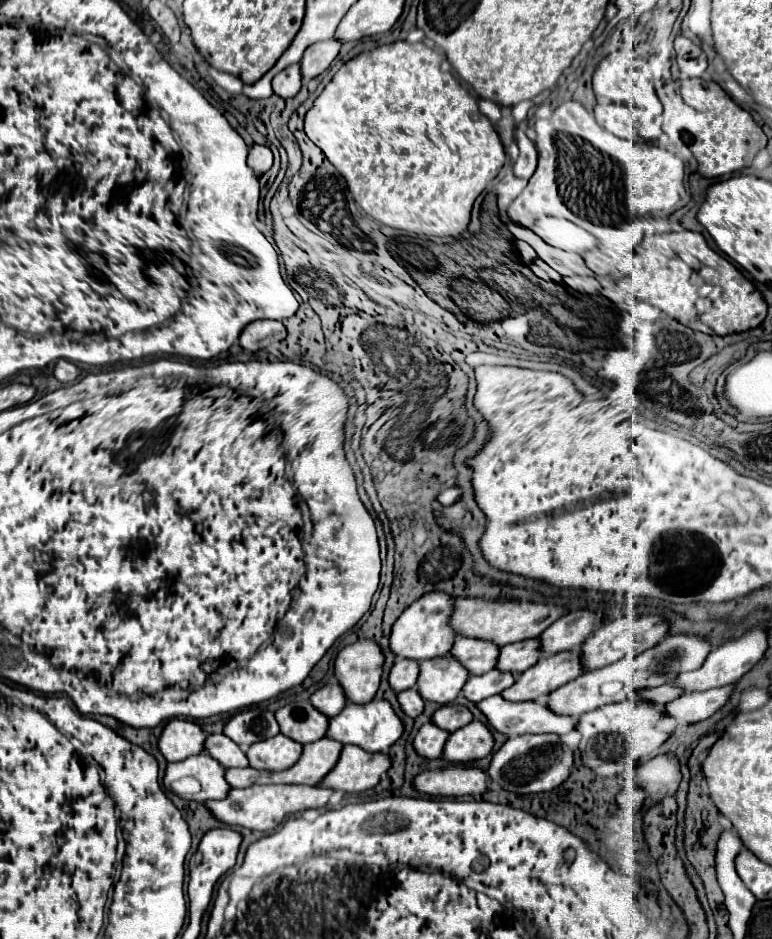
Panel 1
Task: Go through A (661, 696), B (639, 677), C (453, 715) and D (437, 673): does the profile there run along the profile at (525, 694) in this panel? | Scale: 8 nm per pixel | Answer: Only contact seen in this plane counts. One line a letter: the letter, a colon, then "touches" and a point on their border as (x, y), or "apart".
A: apart
B: touches (566, 683)
C: apart
D: apart

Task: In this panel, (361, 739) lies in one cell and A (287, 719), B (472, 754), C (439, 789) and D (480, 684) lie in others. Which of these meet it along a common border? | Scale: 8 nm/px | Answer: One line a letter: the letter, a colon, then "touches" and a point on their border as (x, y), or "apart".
A: touches (327, 727)
B: apart
C: apart
D: apart

